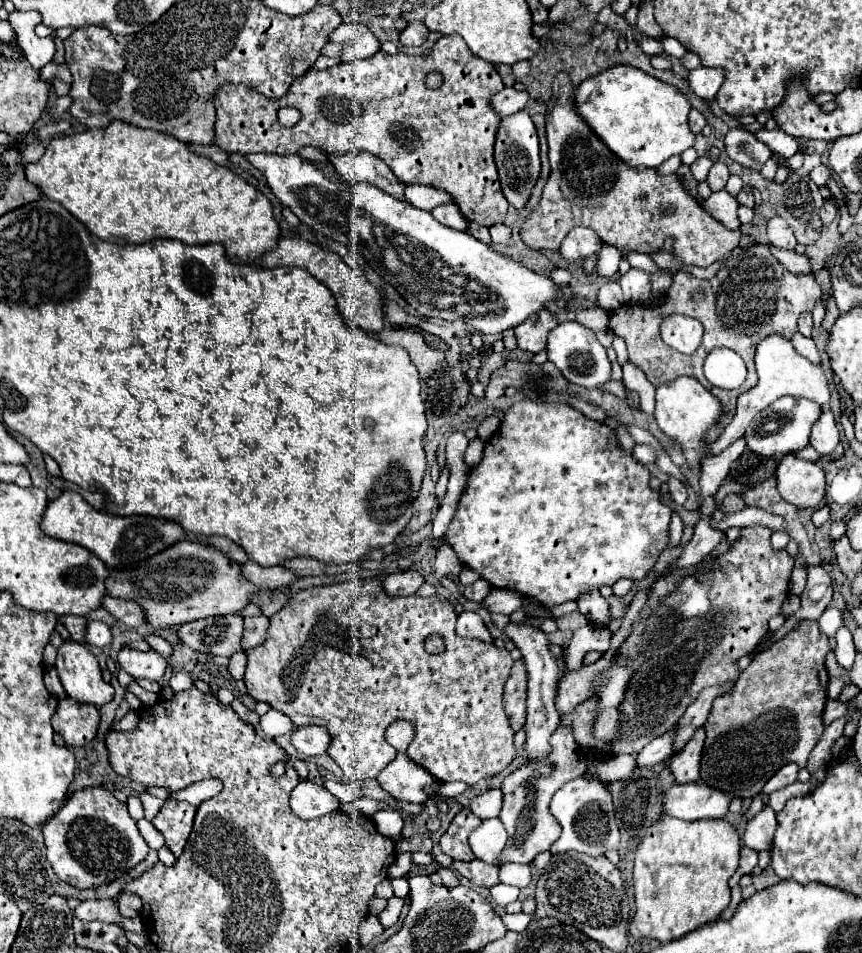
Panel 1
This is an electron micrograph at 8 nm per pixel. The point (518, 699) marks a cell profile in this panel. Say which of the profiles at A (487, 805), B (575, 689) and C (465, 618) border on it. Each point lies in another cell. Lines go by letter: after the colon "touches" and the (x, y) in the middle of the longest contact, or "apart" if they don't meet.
A: apart
B: apart
C: apart

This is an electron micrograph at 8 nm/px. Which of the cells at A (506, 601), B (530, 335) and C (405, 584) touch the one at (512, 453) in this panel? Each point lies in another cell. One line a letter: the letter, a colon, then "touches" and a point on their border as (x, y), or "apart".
A: touches (509, 589)
B: apart
C: apart

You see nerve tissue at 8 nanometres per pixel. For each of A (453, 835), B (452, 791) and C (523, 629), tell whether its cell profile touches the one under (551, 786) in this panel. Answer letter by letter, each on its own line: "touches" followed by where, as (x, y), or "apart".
A: apart
B: apart
C: touches (549, 745)

